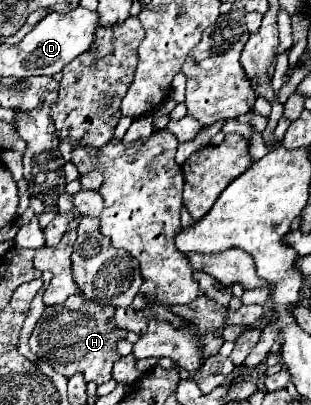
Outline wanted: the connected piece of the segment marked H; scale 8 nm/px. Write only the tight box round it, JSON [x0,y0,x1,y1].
[30,292,126,384]

